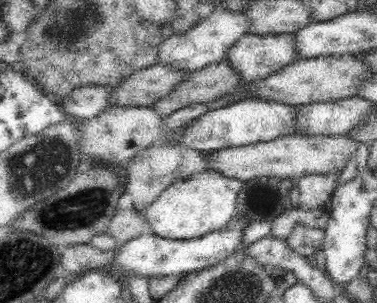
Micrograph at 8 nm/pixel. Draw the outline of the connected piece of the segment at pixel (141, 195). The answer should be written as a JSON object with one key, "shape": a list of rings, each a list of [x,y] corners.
{"shape":[[[165,143],[149,147],[142,150],[134,160],[125,164],[128,170],[128,180],[124,186],[124,192],[131,194],[134,208],[142,213],[171,184],[186,177],[213,170],[209,165],[210,156],[212,156],[211,153]]]}

